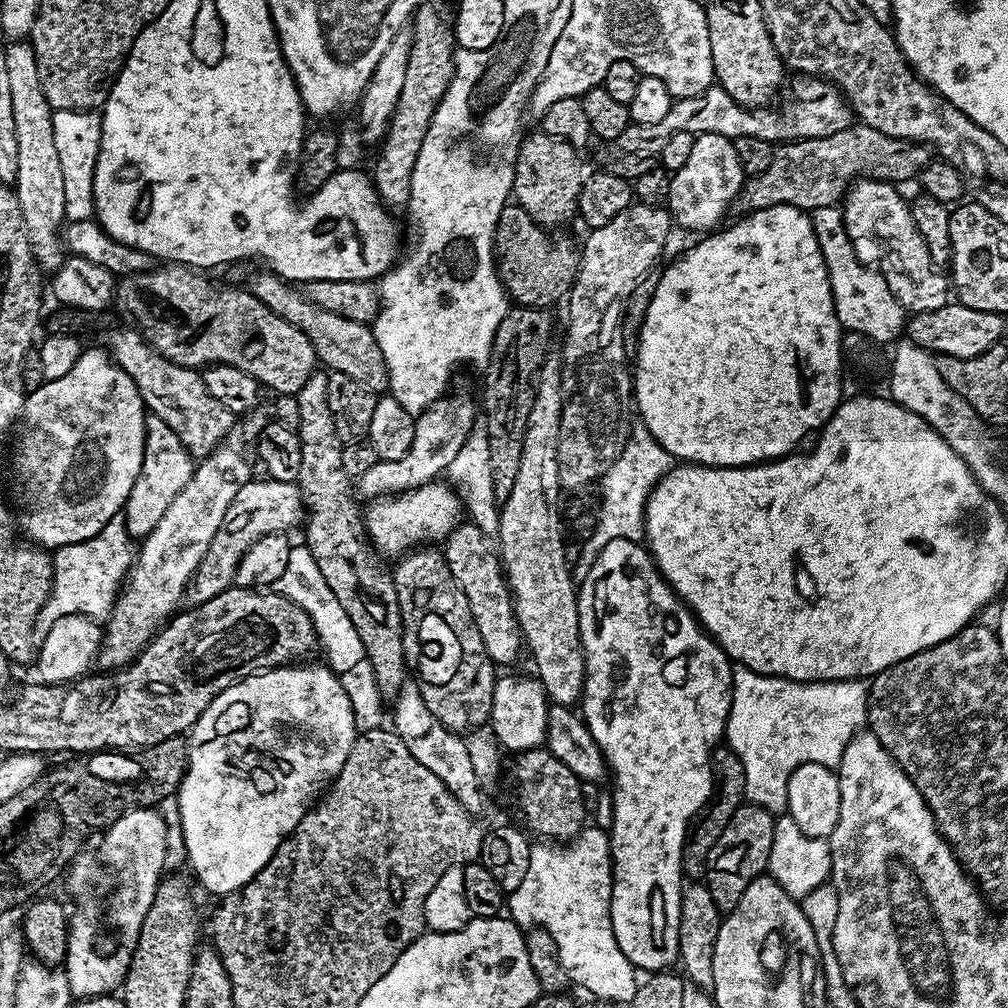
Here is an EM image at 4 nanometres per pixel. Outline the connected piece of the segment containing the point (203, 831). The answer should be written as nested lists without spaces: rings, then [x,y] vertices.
[[[304,662],[299,666],[269,668],[222,690],[222,694],[218,694],[218,698],[214,698],[214,702],[210,702],[210,706],[206,706],[206,710],[198,718],[198,722],[187,737],[188,769],[184,772],[175,797],[180,807],[180,825],[184,835],[187,867],[189,869],[192,867],[192,872],[200,879],[201,886],[206,891],[213,892],[213,897],[219,898],[246,886],[246,882],[254,879],[258,870],[262,870],[262,866],[266,866],[266,862],[270,862],[270,858],[276,853],[281,842],[294,831],[300,819],[306,815],[309,808],[319,801],[325,789],[336,779],[336,775],[342,770],[342,766],[350,754],[352,743],[357,738],[354,710],[351,709],[350,700],[340,685],[339,675],[336,675],[323,663],[320,663],[321,665],[308,663],[312,662]]]

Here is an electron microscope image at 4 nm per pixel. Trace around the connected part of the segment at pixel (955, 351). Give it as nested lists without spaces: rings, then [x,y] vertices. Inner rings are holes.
[[[949,302],[938,310],[915,313],[907,321],[906,336],[936,356],[974,358],[1001,343],[1005,317],[998,312],[983,312],[959,302]]]

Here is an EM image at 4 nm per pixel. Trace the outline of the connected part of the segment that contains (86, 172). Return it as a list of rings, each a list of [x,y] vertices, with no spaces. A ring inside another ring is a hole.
[[[96,110],[53,111],[54,142],[61,159],[62,182],[65,183],[66,216],[70,222],[89,220],[95,215],[93,176],[101,144],[101,113]]]

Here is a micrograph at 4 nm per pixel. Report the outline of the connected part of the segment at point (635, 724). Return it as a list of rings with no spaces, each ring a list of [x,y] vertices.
[[[615,540],[610,542],[596,556],[596,561],[578,584],[576,597],[580,637],[584,647],[584,694],[582,697],[582,719],[588,725],[594,742],[602,750],[608,762],[611,779],[616,779],[616,789],[612,792],[612,828],[608,841],[612,847],[612,897],[610,898],[610,922],[618,950],[626,954],[632,967],[644,974],[671,969],[680,959],[678,934],[680,933],[680,894],[682,891],[682,869],[684,841],[690,835],[690,825],[694,817],[707,805],[712,795],[712,750],[721,743],[728,727],[728,711],[732,705],[733,661],[720,648],[720,645],[700,626],[700,621],[684,605],[675,590],[664,581],[660,568],[652,559],[651,552],[643,543],[635,540]]]

